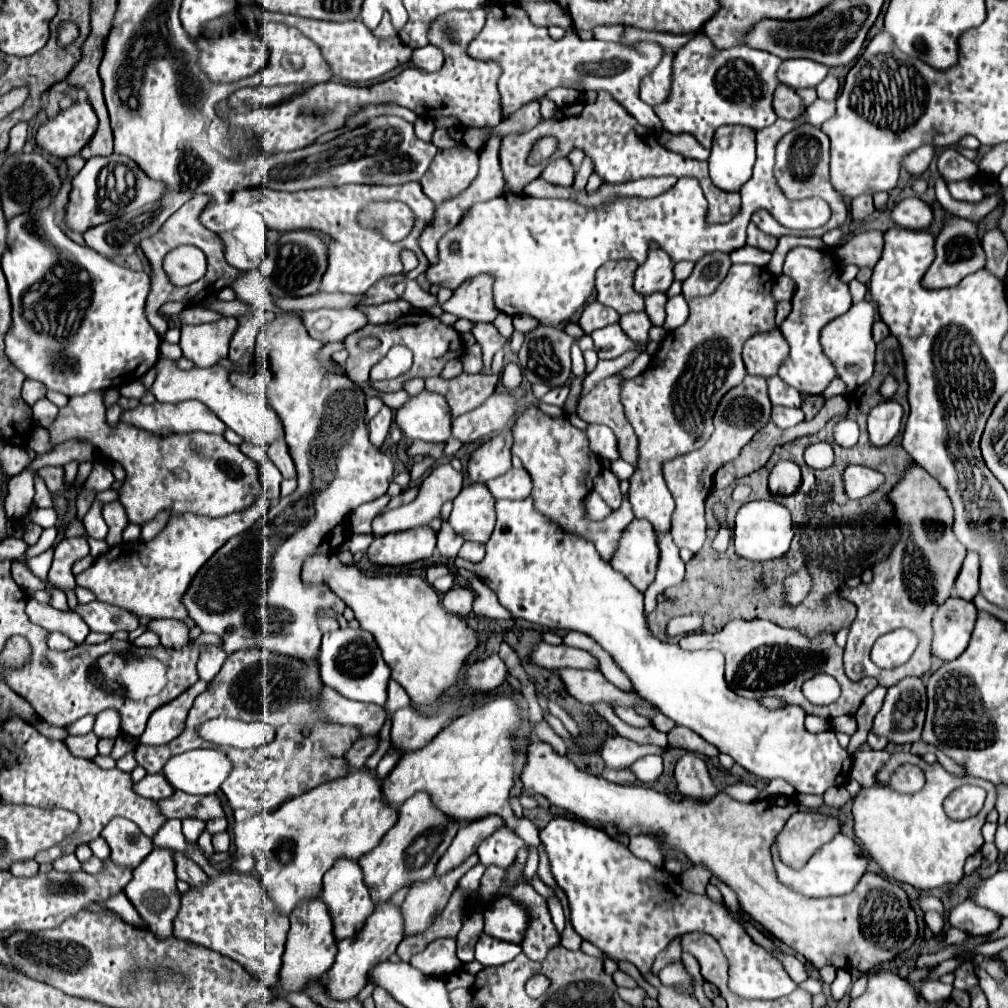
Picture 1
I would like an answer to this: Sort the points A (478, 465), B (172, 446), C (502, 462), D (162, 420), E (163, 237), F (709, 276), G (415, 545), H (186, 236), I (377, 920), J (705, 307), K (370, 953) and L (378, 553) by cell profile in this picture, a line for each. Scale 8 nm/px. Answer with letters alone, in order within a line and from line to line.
A C
B
D
E H
F
G L
I K
J

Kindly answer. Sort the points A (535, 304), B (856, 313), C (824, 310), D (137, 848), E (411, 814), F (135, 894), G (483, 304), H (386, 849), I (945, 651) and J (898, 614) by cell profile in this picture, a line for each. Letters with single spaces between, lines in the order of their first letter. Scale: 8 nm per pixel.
A
B
C
D
E H
F
G
I
J

